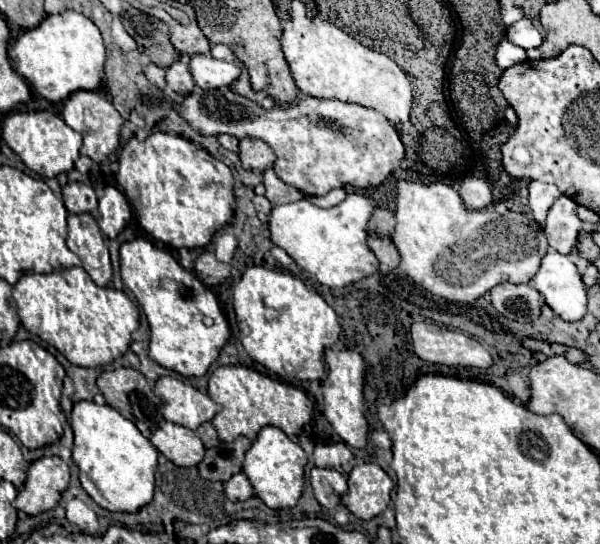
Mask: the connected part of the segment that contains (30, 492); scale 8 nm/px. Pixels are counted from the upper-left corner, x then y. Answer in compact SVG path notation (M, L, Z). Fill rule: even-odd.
M44 456L30 464L24 490L16 498L16 508L24 514L42 514L58 506L70 482L70 468L58 456Z

